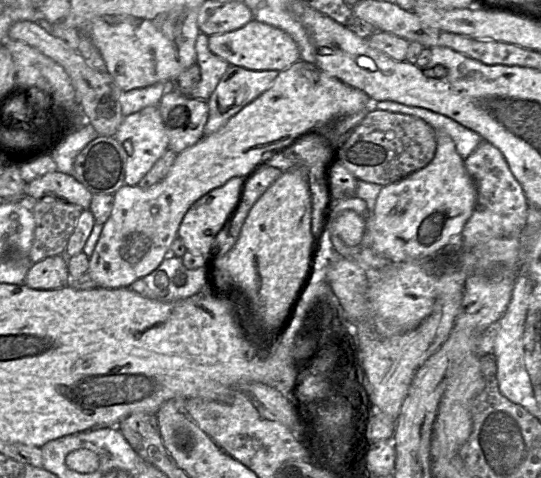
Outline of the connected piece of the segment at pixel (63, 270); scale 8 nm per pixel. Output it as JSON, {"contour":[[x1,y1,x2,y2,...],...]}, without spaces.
{"contour":[[55,255,32,264,24,284,32,289,57,289,70,282,68,259,66,255]]}

